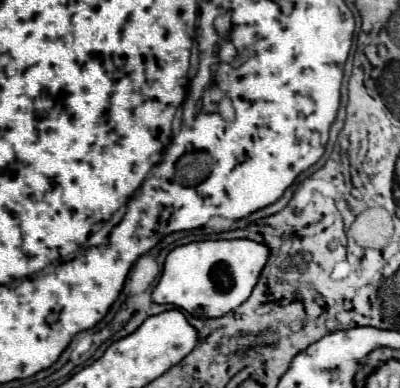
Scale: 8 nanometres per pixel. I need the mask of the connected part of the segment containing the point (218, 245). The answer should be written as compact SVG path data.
M248 238L202 240L174 248L164 262L164 272L152 292L158 304L174 304L198 318L218 318L238 308L258 282L270 256L266 244Z

